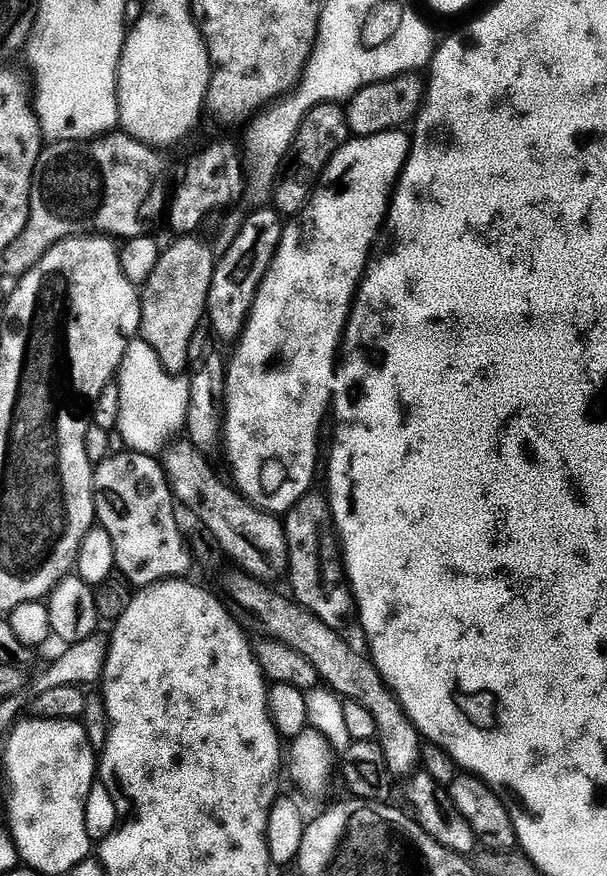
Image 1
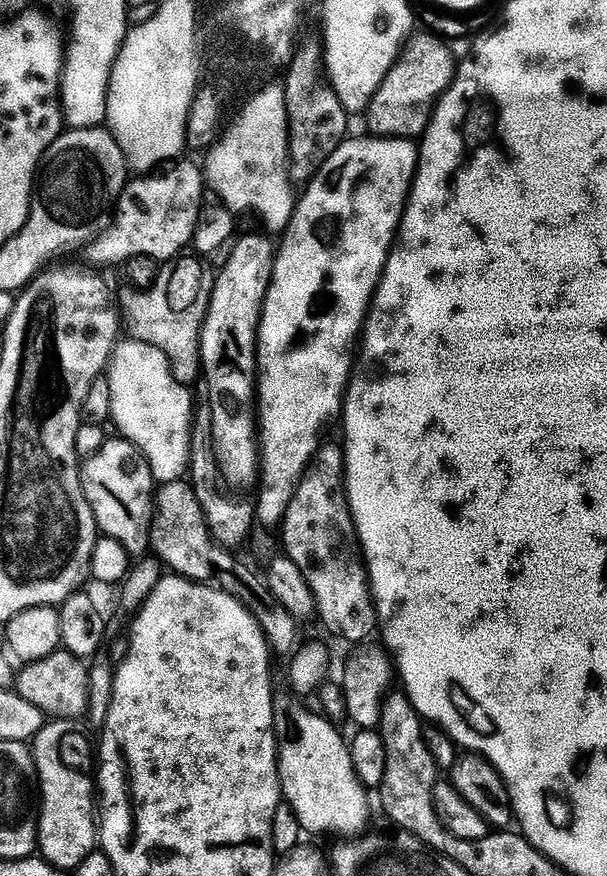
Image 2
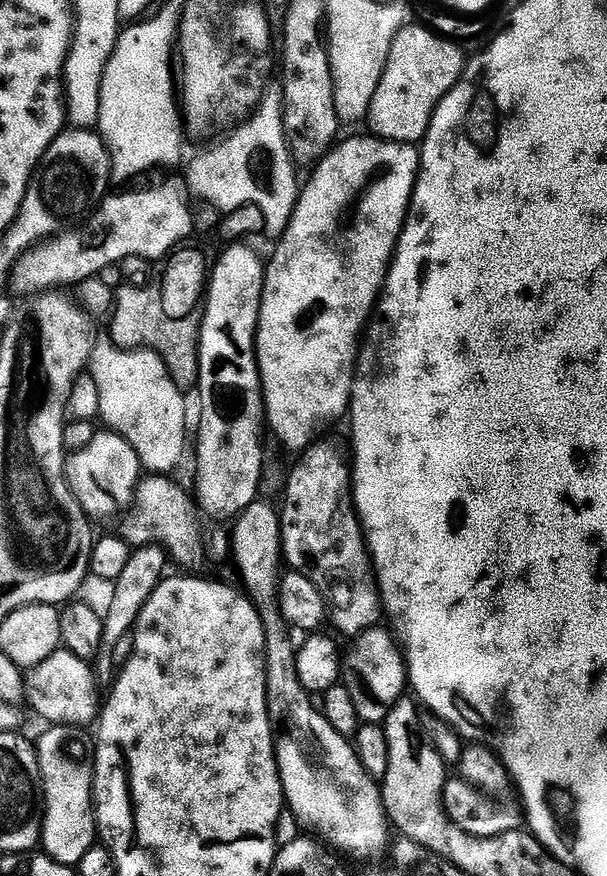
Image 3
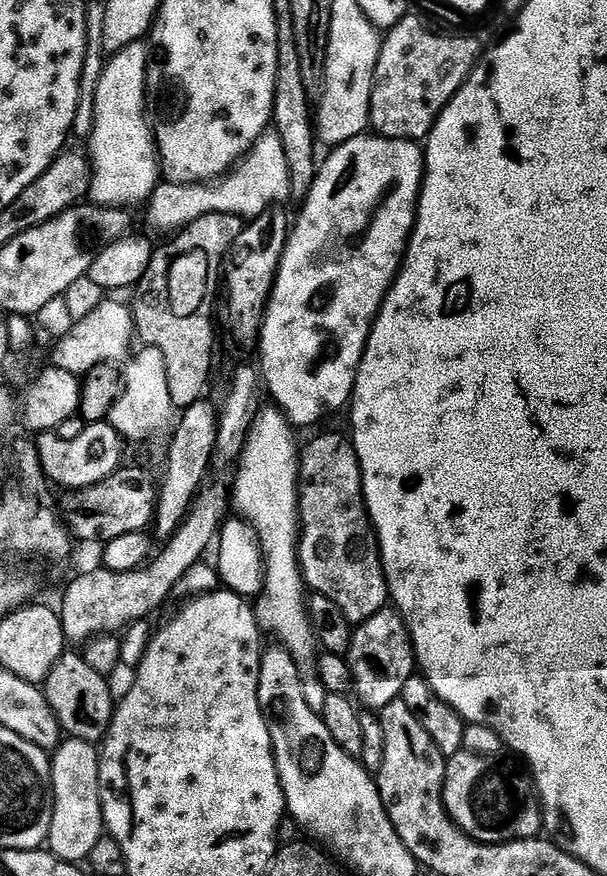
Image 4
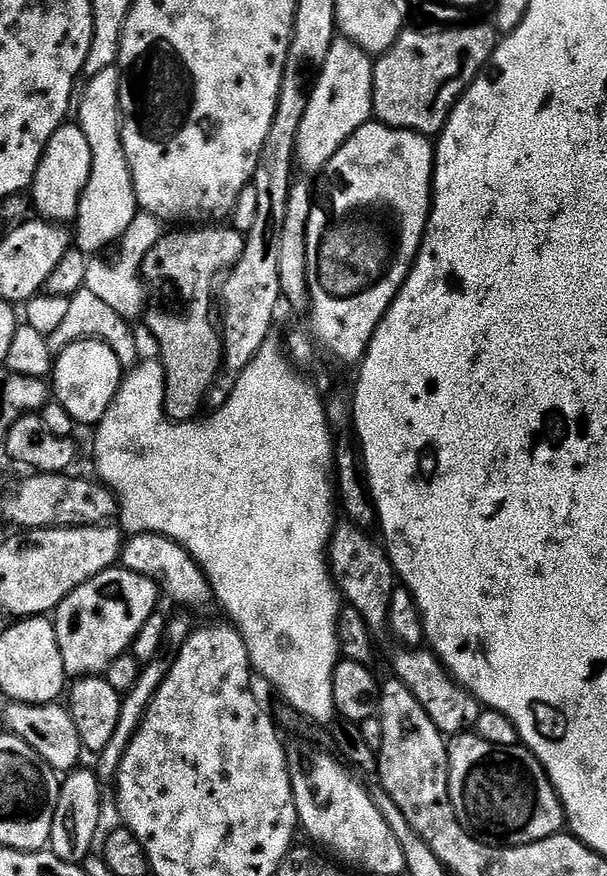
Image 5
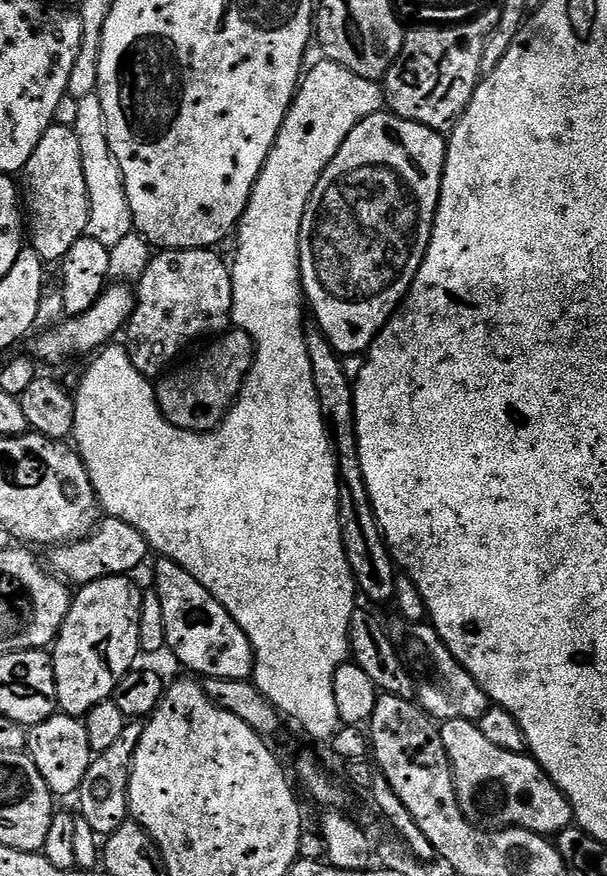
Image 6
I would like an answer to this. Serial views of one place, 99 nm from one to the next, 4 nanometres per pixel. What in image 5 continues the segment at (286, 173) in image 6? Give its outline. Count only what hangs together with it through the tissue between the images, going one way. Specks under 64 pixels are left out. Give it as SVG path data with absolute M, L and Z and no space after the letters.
M337 38L332 41L332 45L330 46L330 54L326 58L326 62L321 66L319 73L313 83L312 91L308 93L308 105L306 106L306 110L304 111L304 117L302 118L302 126L298 130L298 138L296 139L296 161L295 163L298 165L299 171L300 168L301 173L310 174L306 172L317 172L317 174L323 173L325 169L328 167L328 163L332 161L334 158L334 154L338 154L338 150L343 146L343 144L354 135L357 130L359 130L362 125L369 123L373 119L372 115L372 70L374 64L370 59L369 53L363 52L357 44L351 44L349 40L345 40L343 38Z

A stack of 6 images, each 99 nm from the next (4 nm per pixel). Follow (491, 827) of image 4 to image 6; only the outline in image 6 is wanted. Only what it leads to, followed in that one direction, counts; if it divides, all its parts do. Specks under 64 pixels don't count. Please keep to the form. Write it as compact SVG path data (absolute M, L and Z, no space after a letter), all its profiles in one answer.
M446 720L439 725L442 746L446 746L446 754L452 763L456 797L464 817L475 828L489 834L504 834L513 828L521 828L527 832L537 832L539 836L552 838L557 833L573 827L571 802L564 797L564 791L548 777L548 773L536 761L535 756L523 751L511 752L510 749L495 744L480 727L481 725L474 720Z

